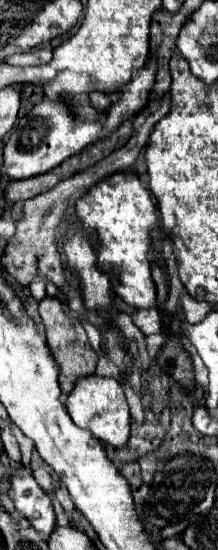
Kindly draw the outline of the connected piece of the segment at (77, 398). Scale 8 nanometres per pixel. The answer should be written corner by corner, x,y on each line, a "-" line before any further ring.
84,377
76,383
72,393
66,399
66,409
72,421
80,429
88,429
96,439
100,439
106,445
112,445
116,449
124,447
130,437
130,413
128,413
128,403
124,397
122,383
114,377

